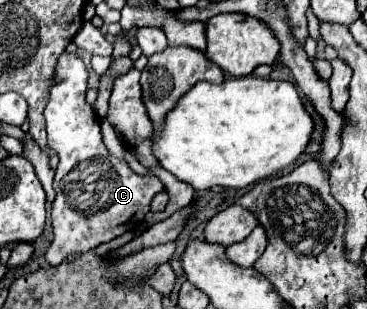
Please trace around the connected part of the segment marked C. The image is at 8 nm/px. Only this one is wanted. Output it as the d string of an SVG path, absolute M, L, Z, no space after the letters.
M65 51L58 59L44 111L48 147L60 157L54 179L56 201L52 205L54 241L46 251L46 261L50 265L62 263L72 251L86 253L100 243L136 229L150 211L152 197L164 189L158 177L136 175L126 163L108 153L102 143L98 117L86 103L86 79L88 71L84 62L76 53Z

